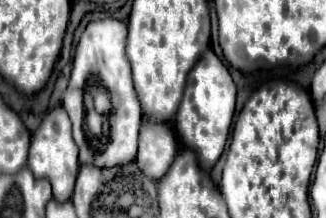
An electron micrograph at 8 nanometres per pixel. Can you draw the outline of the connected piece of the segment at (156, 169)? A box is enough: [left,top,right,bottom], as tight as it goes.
[137,121,177,181]

